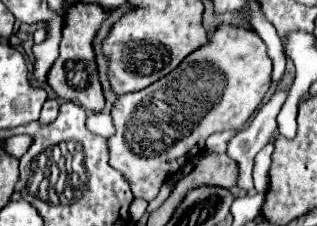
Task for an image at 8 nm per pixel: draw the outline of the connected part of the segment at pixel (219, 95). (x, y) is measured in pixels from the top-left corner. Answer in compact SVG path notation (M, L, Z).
M218 25L208 43L192 51L172 73L150 87L126 93L112 105L116 135L108 139L110 165L130 183L134 197L154 199L162 183L186 159L204 151L206 139L224 129L242 129L270 87L272 59L252 29Z

